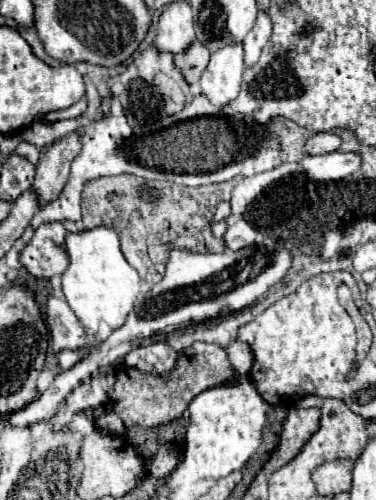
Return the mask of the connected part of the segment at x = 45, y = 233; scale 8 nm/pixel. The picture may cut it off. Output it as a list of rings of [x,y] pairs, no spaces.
[[[60,222],[40,224],[32,240],[20,252],[20,264],[34,278],[40,278],[40,280],[48,280],[56,274],[62,274],[68,264],[66,254],[60,248],[64,236],[66,236],[66,230]]]

